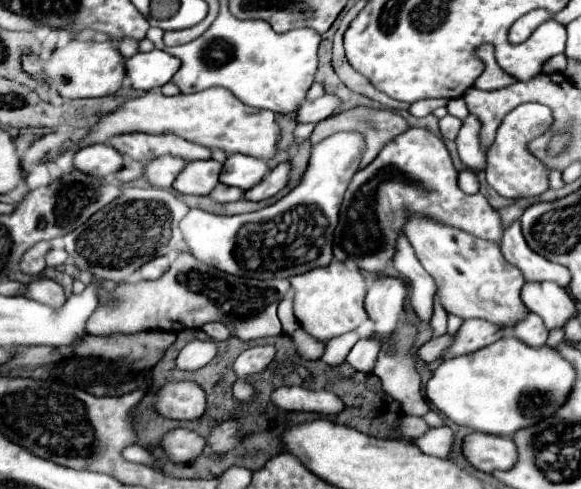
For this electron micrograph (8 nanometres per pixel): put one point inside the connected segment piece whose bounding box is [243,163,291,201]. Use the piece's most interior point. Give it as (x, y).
(276, 179)

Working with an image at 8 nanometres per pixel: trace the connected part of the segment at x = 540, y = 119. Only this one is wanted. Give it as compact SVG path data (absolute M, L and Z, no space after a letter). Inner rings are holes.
M525 103L513 109L499 125L495 143L487 151L487 183L507 199L539 197L547 189L547 167L528 151L527 145L551 125L551 109L539 103Z

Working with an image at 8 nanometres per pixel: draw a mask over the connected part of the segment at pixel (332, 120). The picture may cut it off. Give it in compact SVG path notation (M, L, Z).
M353 107L353 109L345 109L345 111L337 113L337 115L333 115L329 119L323 119L321 123L317 123L315 131L313 131L311 139L309 139L309 143L317 145L319 141L323 141L323 139L327 139L327 137L331 137L333 133L339 133L339 131L359 131L359 133L363 133L365 145L367 145L365 155L363 155L361 165L359 165L359 169L363 169L367 163L371 163L381 153L381 149L383 149L383 145L387 145L387 141L393 141L399 133L405 133L407 129L409 129L409 123L401 115L397 115L393 111L369 109L369 107Z

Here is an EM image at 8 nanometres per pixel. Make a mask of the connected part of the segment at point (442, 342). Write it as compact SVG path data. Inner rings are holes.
M443 335L443 337L431 339L431 341L427 341L425 345L421 345L421 347L417 349L417 357L419 357L421 361L425 361L425 363L431 363L431 361L435 361L449 345L451 345L451 335Z

